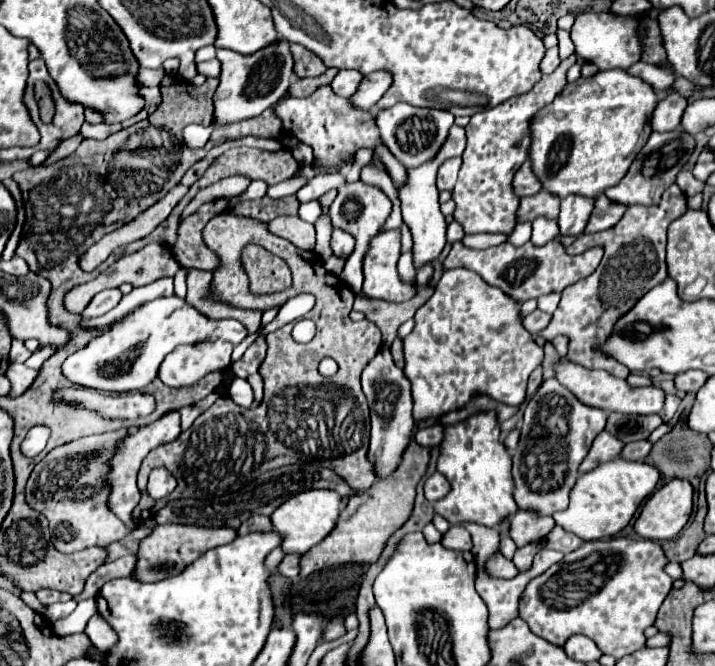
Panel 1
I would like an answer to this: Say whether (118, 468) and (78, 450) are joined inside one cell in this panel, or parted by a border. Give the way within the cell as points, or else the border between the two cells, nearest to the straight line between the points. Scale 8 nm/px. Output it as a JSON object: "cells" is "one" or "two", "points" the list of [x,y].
{"cells":"two","points":[[117,517],[106,506],[108,487],[104,480],[106,475],[105,460],[112,454],[111,447],[118,440],[128,435],[129,428]]}

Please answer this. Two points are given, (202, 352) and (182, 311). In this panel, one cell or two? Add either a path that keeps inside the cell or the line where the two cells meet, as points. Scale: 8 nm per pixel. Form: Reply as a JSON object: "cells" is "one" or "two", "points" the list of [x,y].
{"cells":"two","points":[[158,378],[159,369],[165,357],[180,346],[191,346],[192,344],[212,342],[214,340],[227,340],[234,345],[232,360]]}

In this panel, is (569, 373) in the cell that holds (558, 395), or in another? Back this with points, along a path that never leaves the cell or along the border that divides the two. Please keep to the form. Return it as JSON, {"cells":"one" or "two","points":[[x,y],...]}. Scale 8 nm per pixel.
{"cells":"two","points":[[556,378],[561,385],[564,385],[573,395],[576,395],[581,403],[608,412]]}

